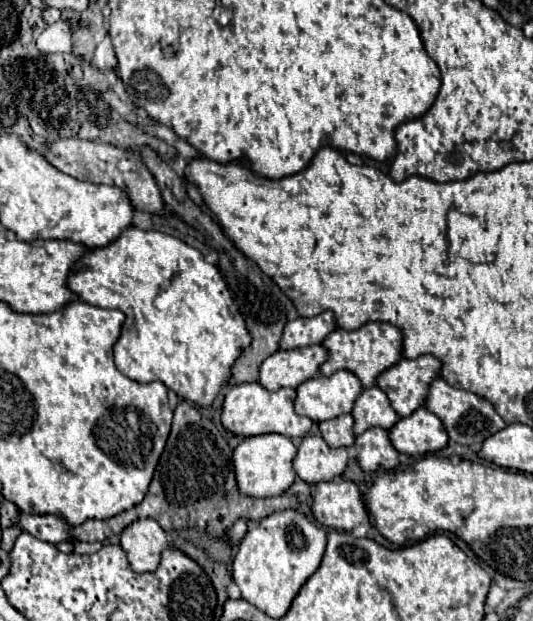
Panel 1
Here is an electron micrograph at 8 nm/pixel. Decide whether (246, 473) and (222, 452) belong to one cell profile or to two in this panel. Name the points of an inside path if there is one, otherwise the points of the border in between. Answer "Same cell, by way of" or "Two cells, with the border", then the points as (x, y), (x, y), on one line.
Two cells, with the border (234, 449), (233, 464), (235, 465), (236, 481), (242, 493), (245, 493), (247, 496), (254, 497), (280, 497), (280, 495), (287, 493)

